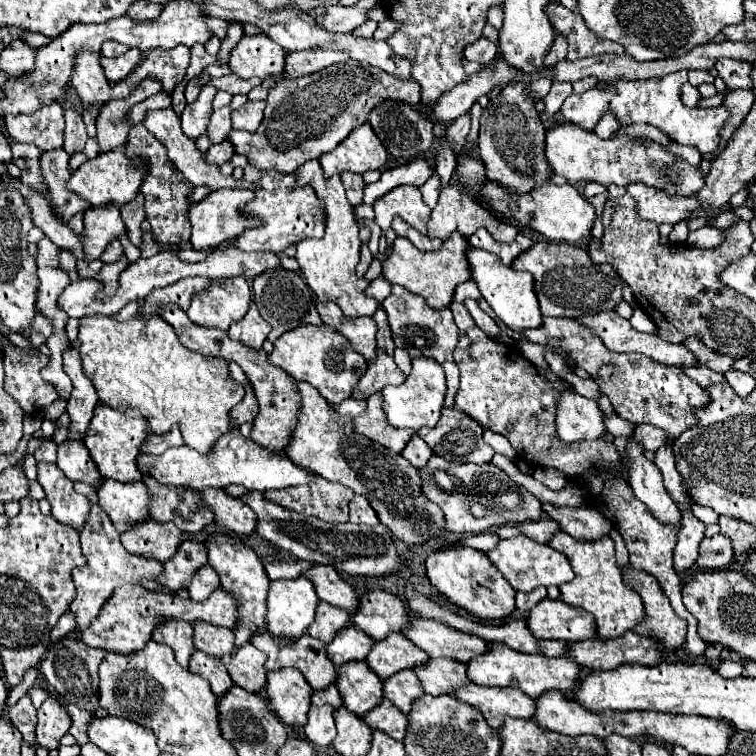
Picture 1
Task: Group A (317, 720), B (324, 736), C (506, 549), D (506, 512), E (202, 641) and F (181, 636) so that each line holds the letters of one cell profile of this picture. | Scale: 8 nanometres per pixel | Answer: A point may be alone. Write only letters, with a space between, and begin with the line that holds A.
A B
C
D
E
F

